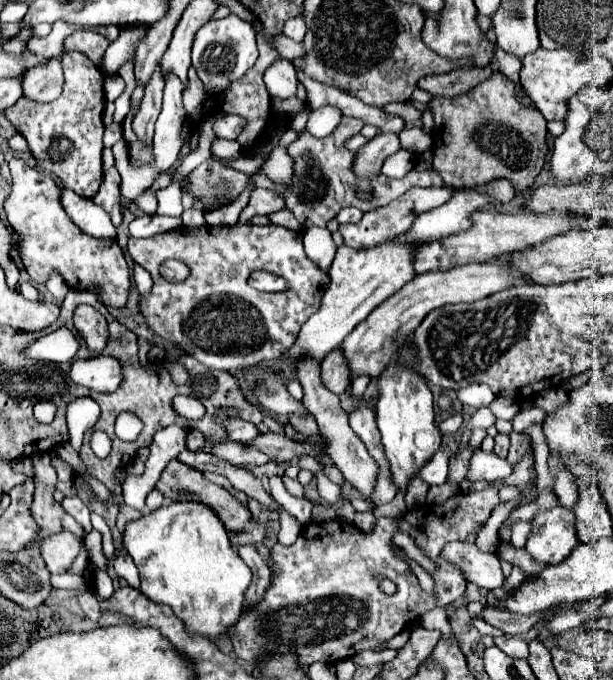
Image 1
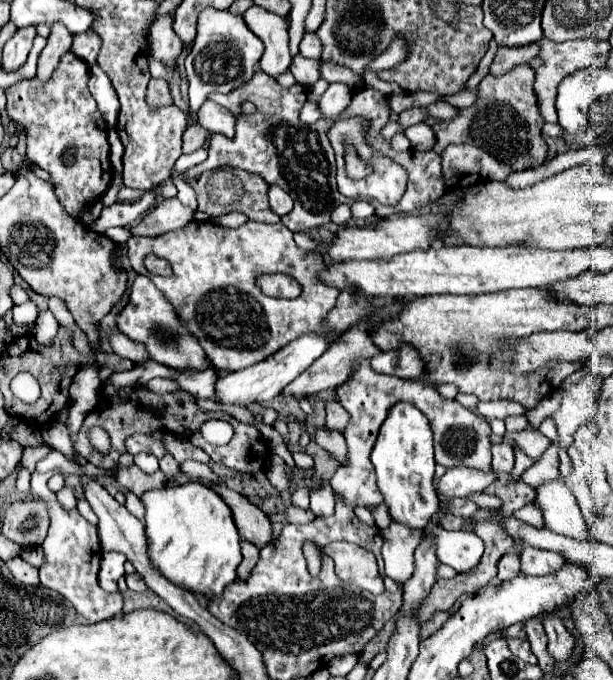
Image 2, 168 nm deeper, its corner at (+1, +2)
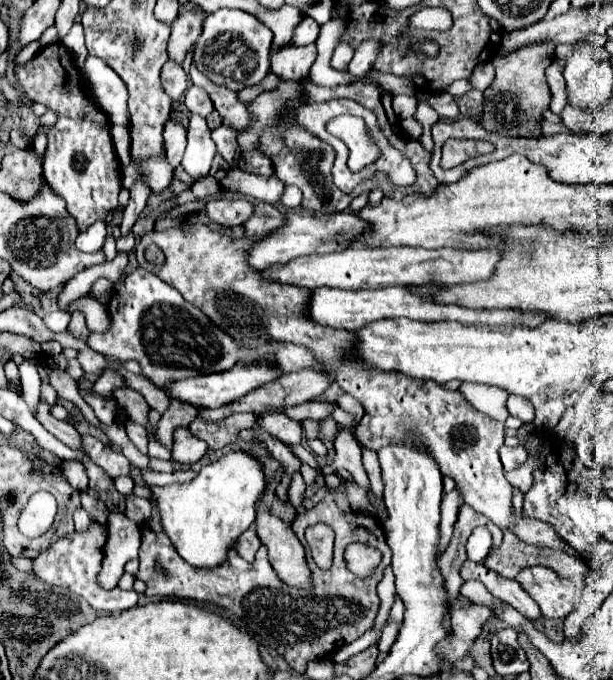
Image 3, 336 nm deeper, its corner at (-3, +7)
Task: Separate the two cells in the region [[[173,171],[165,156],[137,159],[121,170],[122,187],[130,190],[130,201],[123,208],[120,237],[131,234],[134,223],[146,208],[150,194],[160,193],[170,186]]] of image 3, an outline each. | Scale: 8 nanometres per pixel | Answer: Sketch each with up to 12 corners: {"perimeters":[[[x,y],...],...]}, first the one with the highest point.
{"perimeters":[[[165,156],[137,159],[121,170],[122,187],[160,193],[173,181]],[[145,183],[130,188],[130,201],[123,208],[120,237],[131,234],[146,208],[151,191]]]}

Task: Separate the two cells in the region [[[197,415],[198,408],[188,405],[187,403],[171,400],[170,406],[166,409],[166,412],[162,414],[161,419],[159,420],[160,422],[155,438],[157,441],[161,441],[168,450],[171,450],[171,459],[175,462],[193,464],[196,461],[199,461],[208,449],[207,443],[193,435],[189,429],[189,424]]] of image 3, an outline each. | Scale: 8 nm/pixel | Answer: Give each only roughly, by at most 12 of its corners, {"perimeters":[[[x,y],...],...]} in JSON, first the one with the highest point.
{"perimeters":[[[171,400],[155,438],[171,450],[174,430],[189,427],[198,408]],[[189,427],[174,430],[171,459],[181,464],[199,461],[206,442]]]}

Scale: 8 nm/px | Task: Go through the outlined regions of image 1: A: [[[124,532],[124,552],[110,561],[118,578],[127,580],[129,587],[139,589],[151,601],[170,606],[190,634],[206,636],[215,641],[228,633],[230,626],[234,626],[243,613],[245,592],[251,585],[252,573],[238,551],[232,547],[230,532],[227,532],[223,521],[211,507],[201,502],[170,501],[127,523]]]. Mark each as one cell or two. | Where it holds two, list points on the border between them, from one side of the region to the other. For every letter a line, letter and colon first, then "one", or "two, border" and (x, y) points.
A: two, border (124, 552), (134, 562), (140, 580), (139, 588)

